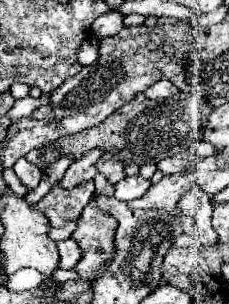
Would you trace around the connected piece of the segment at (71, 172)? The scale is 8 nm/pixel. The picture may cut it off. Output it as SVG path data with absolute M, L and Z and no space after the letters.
M94 151L94 153L88 153L84 159L74 161L74 163L66 169L66 175L64 175L64 179L60 181L60 187L62 187L62 189L72 189L72 187L76 187L76 185L80 185L80 183L84 183L84 181L94 179L96 173L98 173L98 171L94 169L94 161L98 159L98 155L102 155L102 153Z

